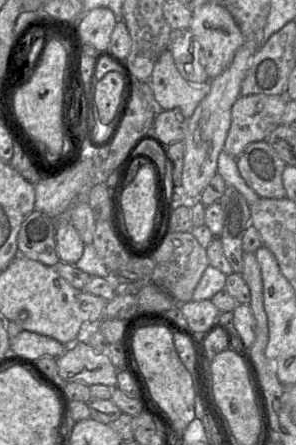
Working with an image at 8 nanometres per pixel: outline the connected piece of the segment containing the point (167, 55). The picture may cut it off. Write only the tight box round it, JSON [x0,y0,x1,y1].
[149,49,207,118]

